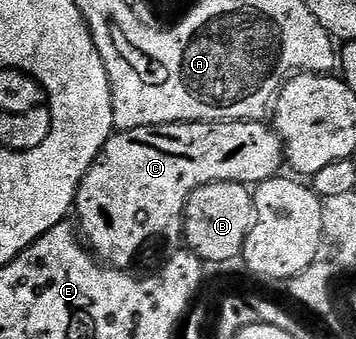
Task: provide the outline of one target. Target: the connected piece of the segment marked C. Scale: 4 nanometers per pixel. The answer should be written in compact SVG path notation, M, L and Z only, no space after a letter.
M197 122L151 124L125 132L113 131L76 191L74 217L80 223L83 243L101 265L131 269L128 256L148 236L176 232L176 228L184 231L184 203L194 190L218 180L255 186L277 175L286 160L284 144L266 125L264 122Z

